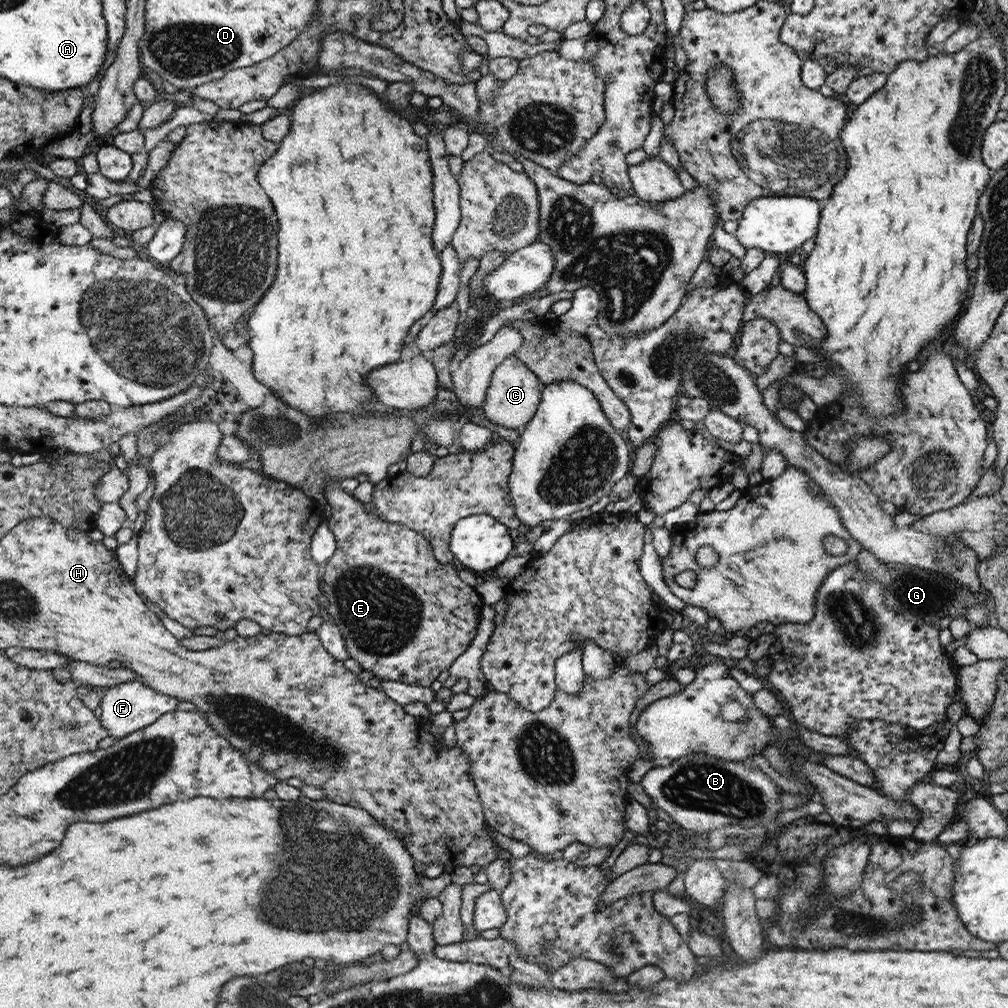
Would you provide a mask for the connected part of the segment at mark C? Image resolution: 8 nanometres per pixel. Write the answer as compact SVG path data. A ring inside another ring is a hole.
M510 355L494 369L485 399L482 404L483 410L486 418L489 418L494 424L515 429L523 424L528 424L537 414L541 403L538 376L527 367L527 364L524 364L524 361Z

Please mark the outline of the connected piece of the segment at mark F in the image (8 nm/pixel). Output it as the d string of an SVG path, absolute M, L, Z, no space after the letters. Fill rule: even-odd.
M130 681L114 685L101 690L101 713L99 719L104 726L110 729L114 738L124 738L144 727L150 727L152 723L163 715L174 712L178 708L179 699L156 692L150 685L138 681Z

